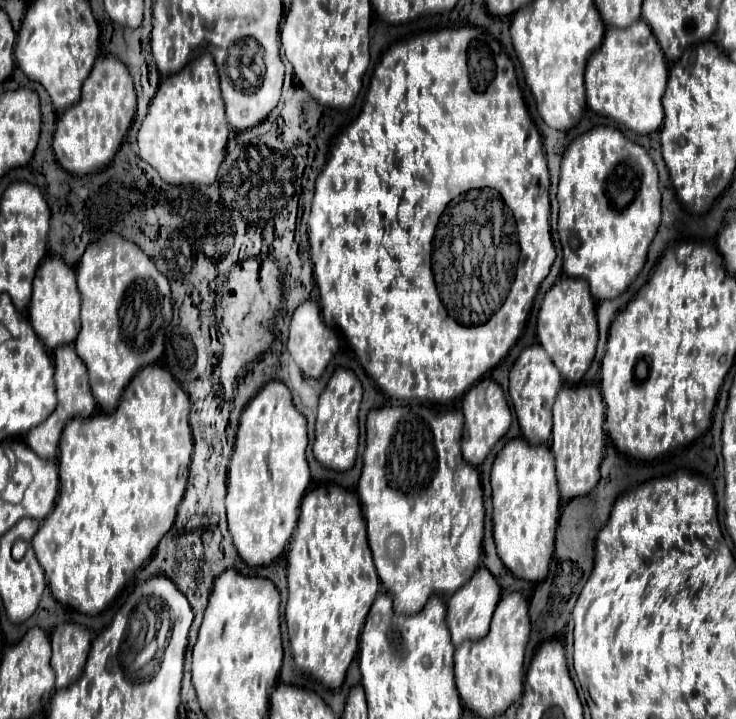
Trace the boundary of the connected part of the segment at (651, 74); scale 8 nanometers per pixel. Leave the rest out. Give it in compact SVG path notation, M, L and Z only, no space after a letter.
M644 20L634 22L626 30L606 30L602 50L590 58L586 66L586 102L602 116L608 116L636 134L660 130L664 122L662 96L668 82L668 64L662 50Z

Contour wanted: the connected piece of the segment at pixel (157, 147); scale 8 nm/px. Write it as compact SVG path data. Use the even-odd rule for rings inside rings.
M210 54L196 56L180 74L162 80L138 132L138 156L168 184L214 184L226 156L230 126L218 84L218 70Z

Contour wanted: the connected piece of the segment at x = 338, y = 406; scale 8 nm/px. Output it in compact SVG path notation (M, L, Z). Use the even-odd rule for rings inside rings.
M338 368L326 390L320 396L320 404L318 404L318 416L316 416L316 430L314 430L314 458L330 470L350 470L354 466L356 460L356 452L358 452L358 406L362 400L362 384L358 382L358 378L346 370L346 368Z

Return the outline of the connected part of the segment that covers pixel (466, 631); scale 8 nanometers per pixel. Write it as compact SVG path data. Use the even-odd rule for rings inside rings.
M484 566L476 570L474 578L470 578L470 582L466 582L466 586L462 586L462 590L458 590L458 594L450 596L450 600L448 600L448 626L450 626L450 634L452 634L452 644L456 648L462 646L466 640L476 642L488 634L490 618L492 618L492 612L494 612L500 596L502 596L502 590L500 590L498 582Z

